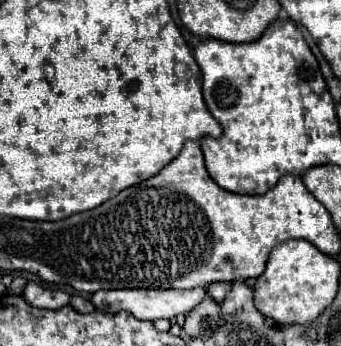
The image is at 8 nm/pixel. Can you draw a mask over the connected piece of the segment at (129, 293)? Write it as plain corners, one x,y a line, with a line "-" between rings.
203,287
195,289
99,289
91,295
91,303
95,309
115,315
119,311
129,311
133,317
143,321
155,321
155,319
171,319
179,313
187,313
191,307
195,307
205,297

